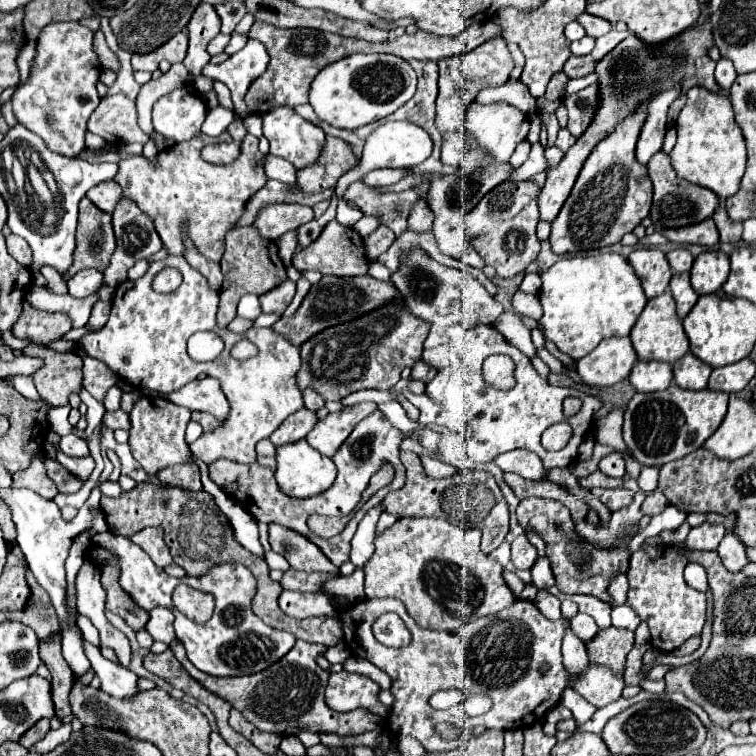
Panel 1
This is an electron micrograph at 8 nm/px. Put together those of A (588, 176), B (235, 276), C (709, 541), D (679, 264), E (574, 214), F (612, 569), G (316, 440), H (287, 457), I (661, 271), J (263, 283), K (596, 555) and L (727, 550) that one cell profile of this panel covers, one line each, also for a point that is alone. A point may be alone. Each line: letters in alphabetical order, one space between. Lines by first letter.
A E
B J
C
D
F K
G
H
I
L

